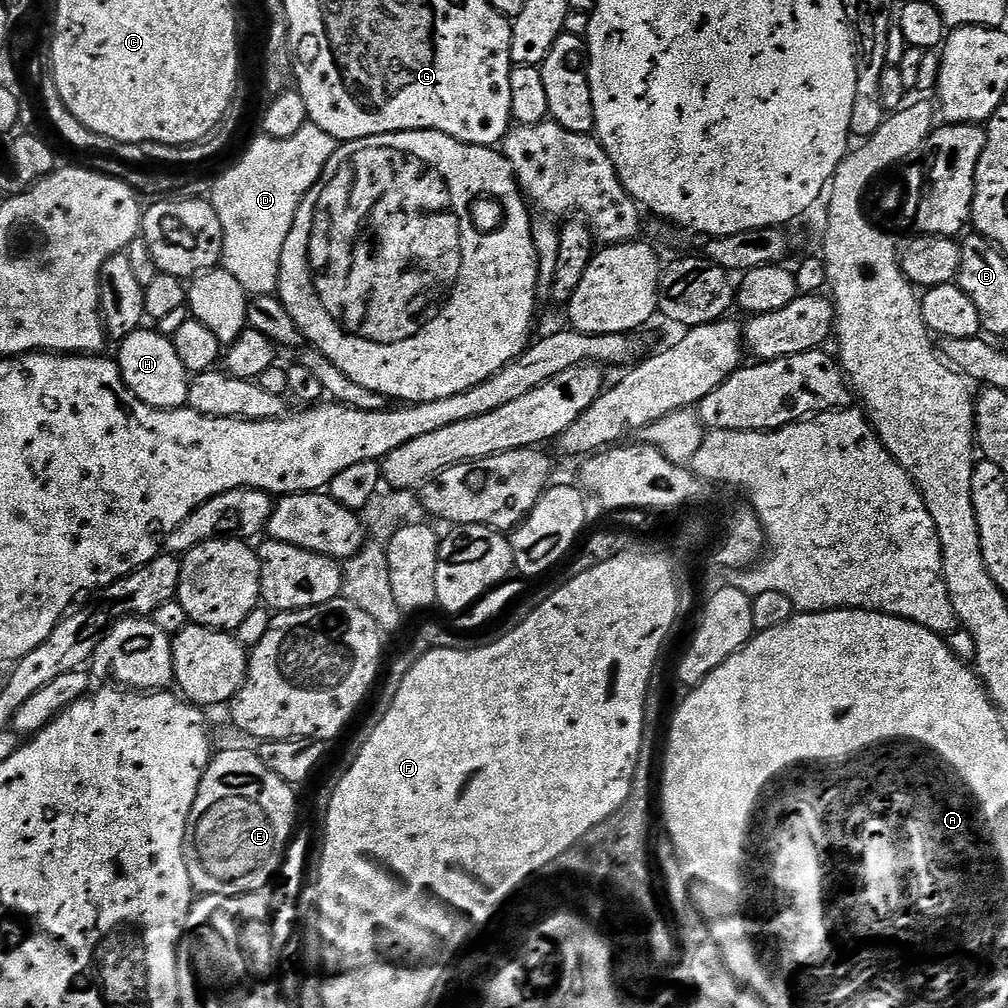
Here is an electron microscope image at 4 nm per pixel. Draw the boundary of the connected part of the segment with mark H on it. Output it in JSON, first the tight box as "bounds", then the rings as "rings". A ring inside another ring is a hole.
{"bounds":[118,326,190,408],"rings":[[[141,326],[137,332],[119,341],[118,348],[120,348],[118,363],[122,378],[128,389],[142,402],[146,402],[146,406],[183,408],[187,405],[190,374],[178,359],[178,350],[174,350],[169,337],[158,330],[152,329],[151,332],[148,326]]]}

